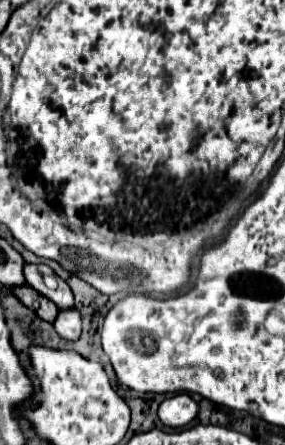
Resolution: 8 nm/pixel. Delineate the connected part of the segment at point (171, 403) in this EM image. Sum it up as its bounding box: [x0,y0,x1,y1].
[158,393,198,427]

